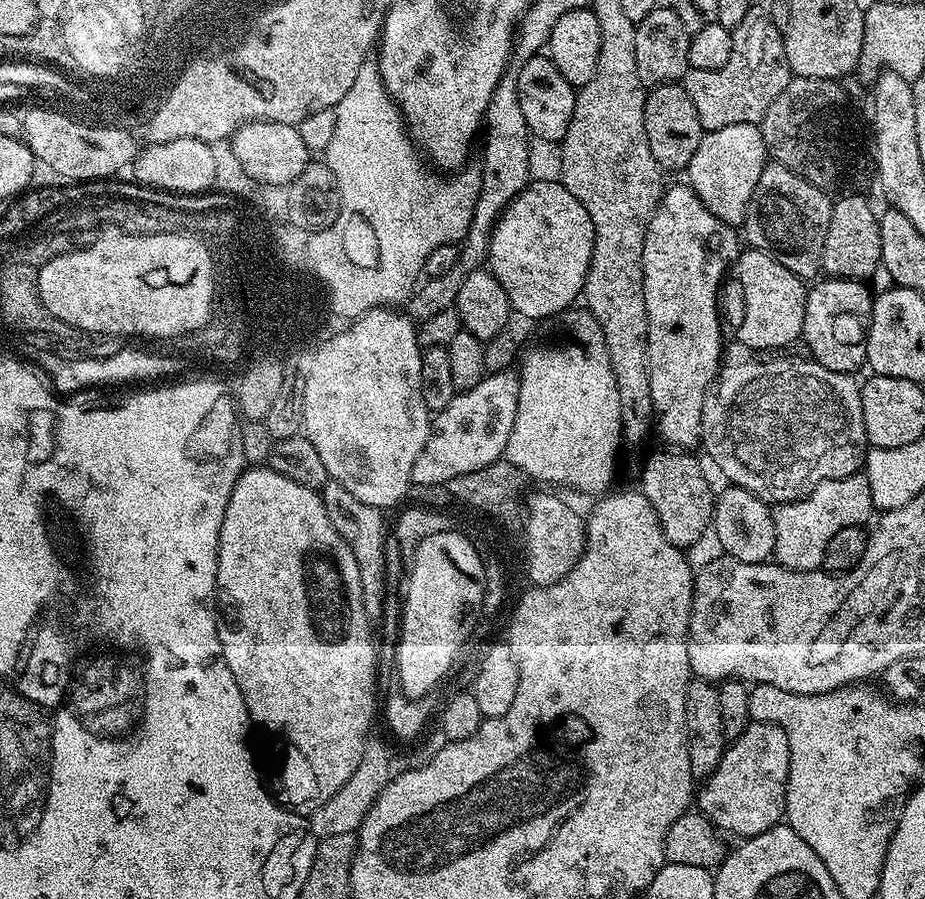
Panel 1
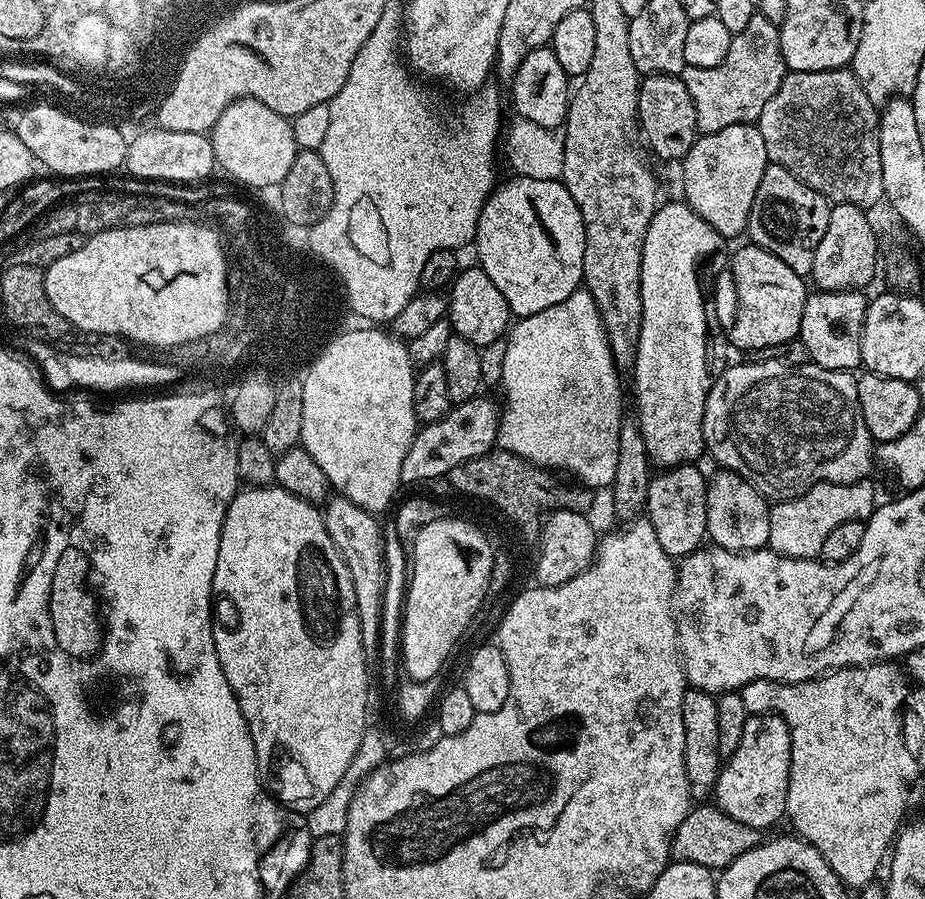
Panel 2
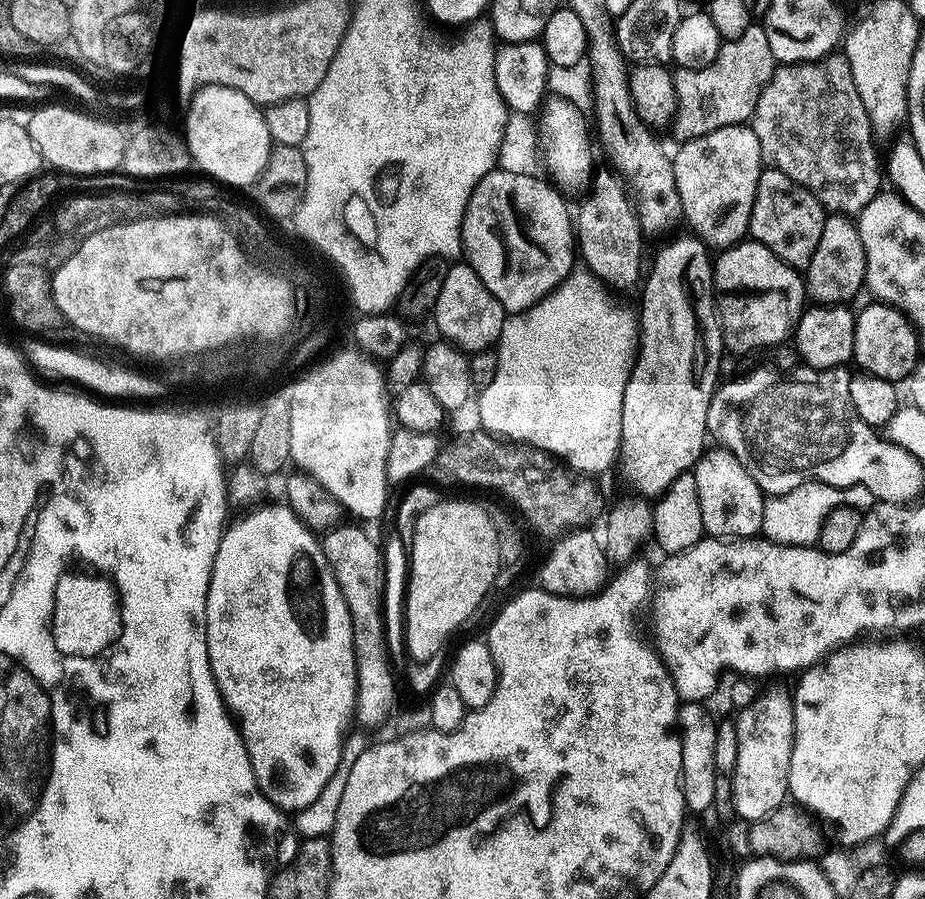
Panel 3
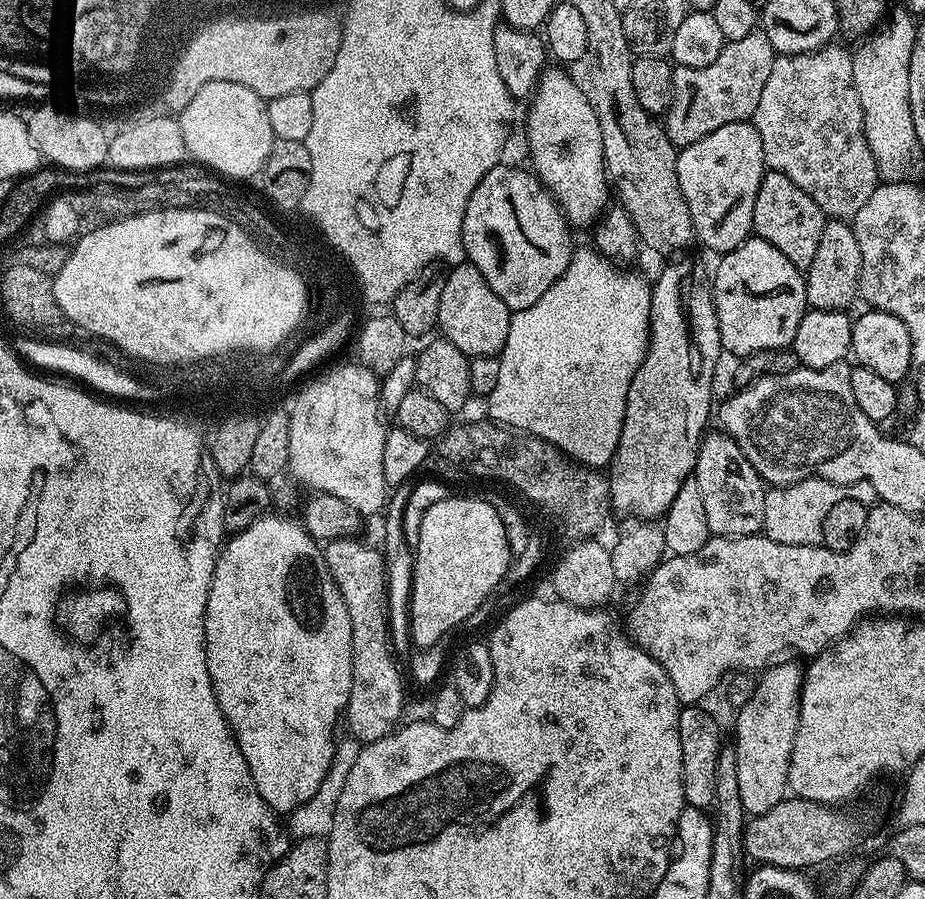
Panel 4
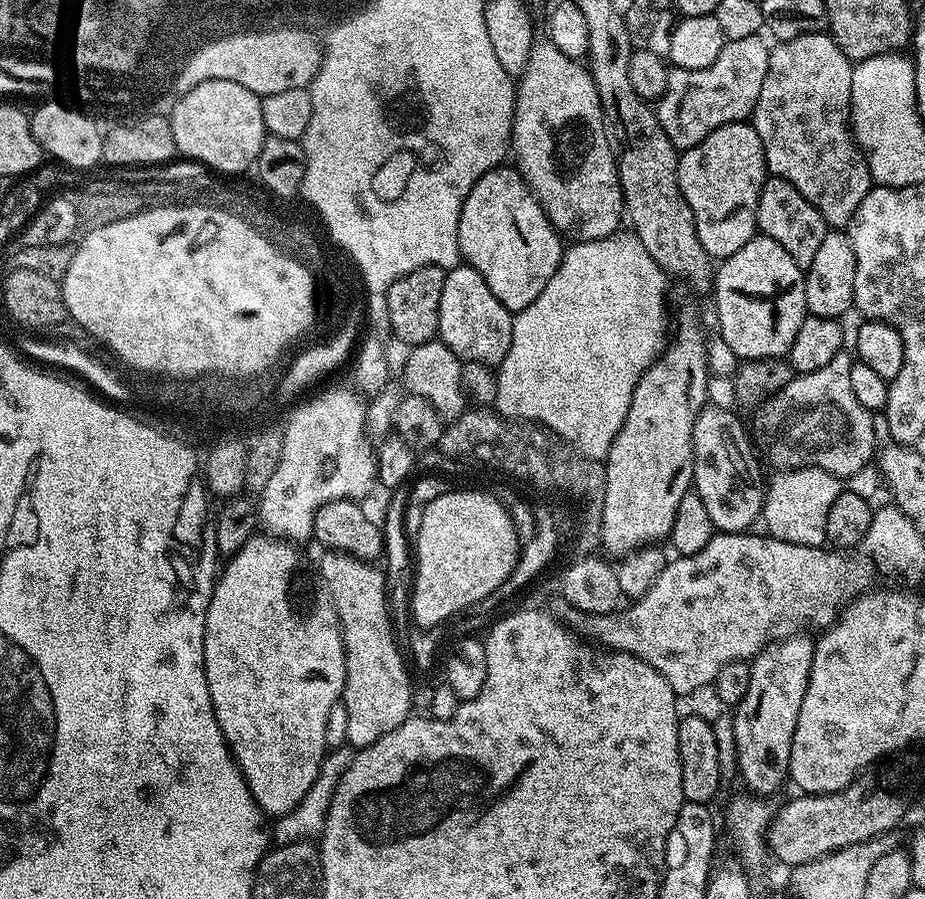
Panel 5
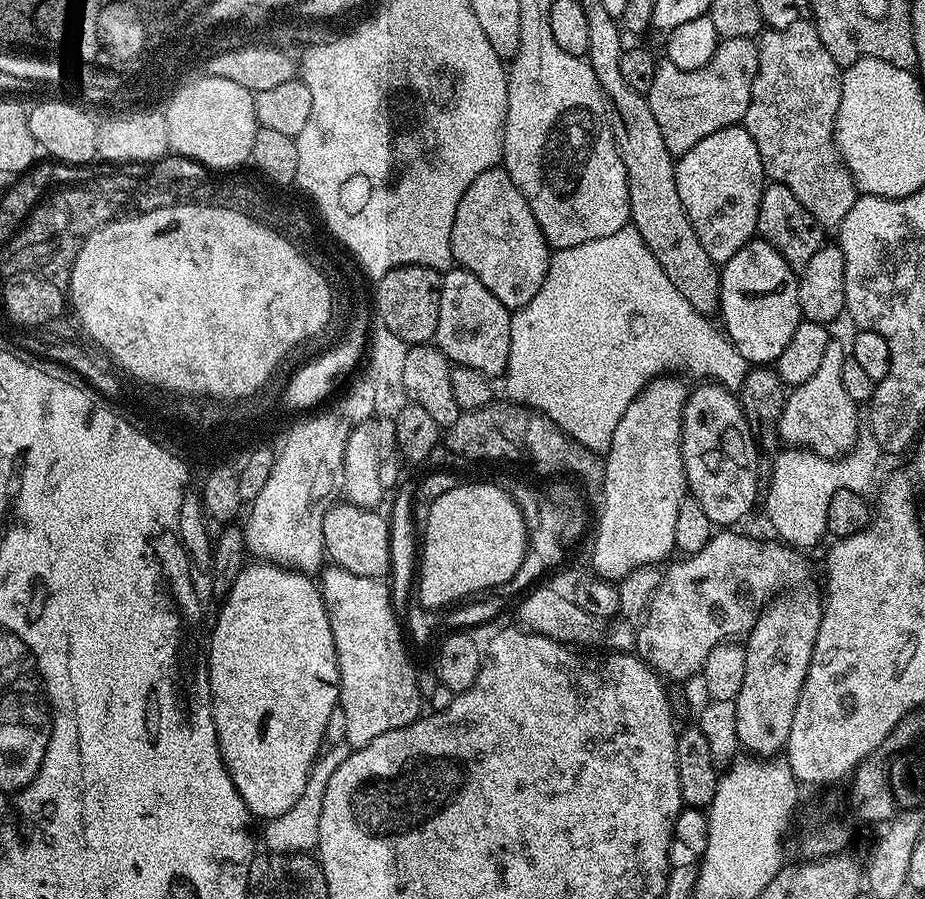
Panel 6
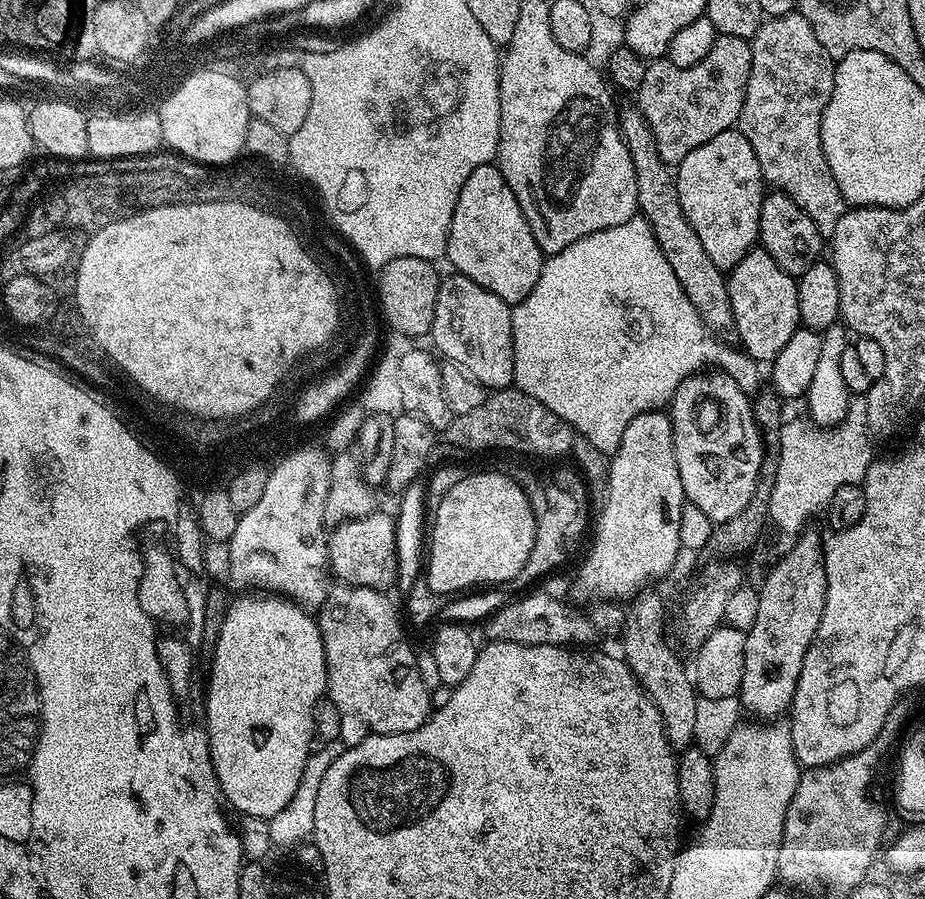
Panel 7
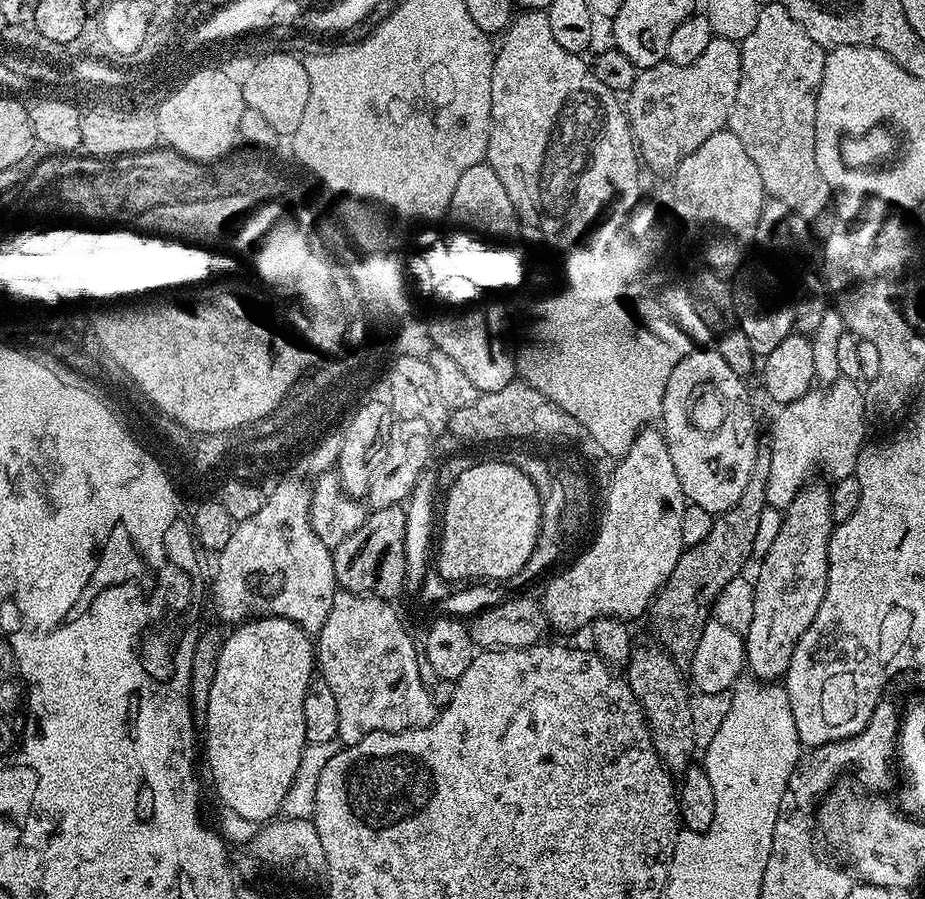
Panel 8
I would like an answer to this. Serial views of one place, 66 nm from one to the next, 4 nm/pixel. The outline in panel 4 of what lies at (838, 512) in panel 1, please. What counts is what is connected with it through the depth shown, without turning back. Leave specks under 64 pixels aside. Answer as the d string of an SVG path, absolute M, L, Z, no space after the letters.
M813 478L800 480L796 484L769 487L764 493L766 510L764 511L763 535L769 536L774 542L782 542L786 546L819 545L823 538L823 523L826 514L838 502L846 498L867 506L875 505L878 500L874 486L870 486L870 482L865 480L845 487L829 480Z

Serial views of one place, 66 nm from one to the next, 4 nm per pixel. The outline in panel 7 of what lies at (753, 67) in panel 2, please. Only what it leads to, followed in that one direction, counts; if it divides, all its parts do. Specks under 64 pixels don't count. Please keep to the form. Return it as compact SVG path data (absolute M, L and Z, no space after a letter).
M717 35L710 54L689 68L674 66L666 58L648 64L638 93L638 107L654 134L664 164L679 166L690 150L710 142L714 134L729 131L739 121L751 65L751 43L721 35Z

